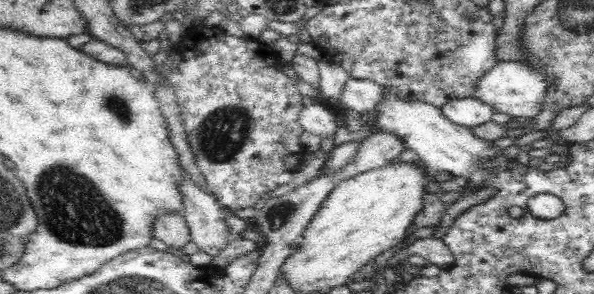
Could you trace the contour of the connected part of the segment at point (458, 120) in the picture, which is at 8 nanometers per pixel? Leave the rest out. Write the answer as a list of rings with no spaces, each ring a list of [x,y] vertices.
[[[472,98],[451,100],[441,108],[441,111],[452,123],[467,128],[489,122],[495,115],[488,105]]]

